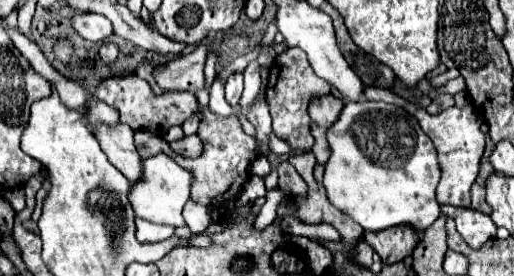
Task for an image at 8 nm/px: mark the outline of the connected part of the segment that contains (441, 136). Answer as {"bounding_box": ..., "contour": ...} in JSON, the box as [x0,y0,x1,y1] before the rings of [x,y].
{"bounding_box":[364,87,486,209],"contour":[[[366,87],[364,97],[370,99],[370,101],[384,101],[384,103],[398,105],[398,107],[410,111],[418,119],[422,131],[432,139],[434,147],[438,149],[438,159],[440,159],[440,167],[442,167],[442,179],[440,179],[438,191],[436,191],[438,203],[448,203],[448,205],[454,205],[454,207],[468,209],[470,207],[470,187],[474,185],[474,181],[478,177],[480,159],[482,159],[482,153],[484,153],[484,147],[486,147],[486,137],[480,131],[480,125],[484,123],[482,115],[478,111],[474,111],[472,105],[466,105],[462,109],[450,107],[450,109],[438,113],[438,115],[430,115],[430,113],[426,113],[424,107],[406,101],[392,91],[374,89],[374,87]]]}

